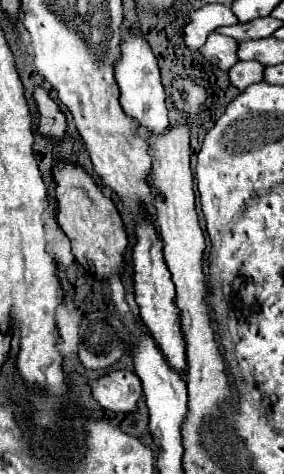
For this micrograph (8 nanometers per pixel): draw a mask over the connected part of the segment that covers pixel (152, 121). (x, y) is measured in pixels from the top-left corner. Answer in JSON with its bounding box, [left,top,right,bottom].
[115,29,169,133]

